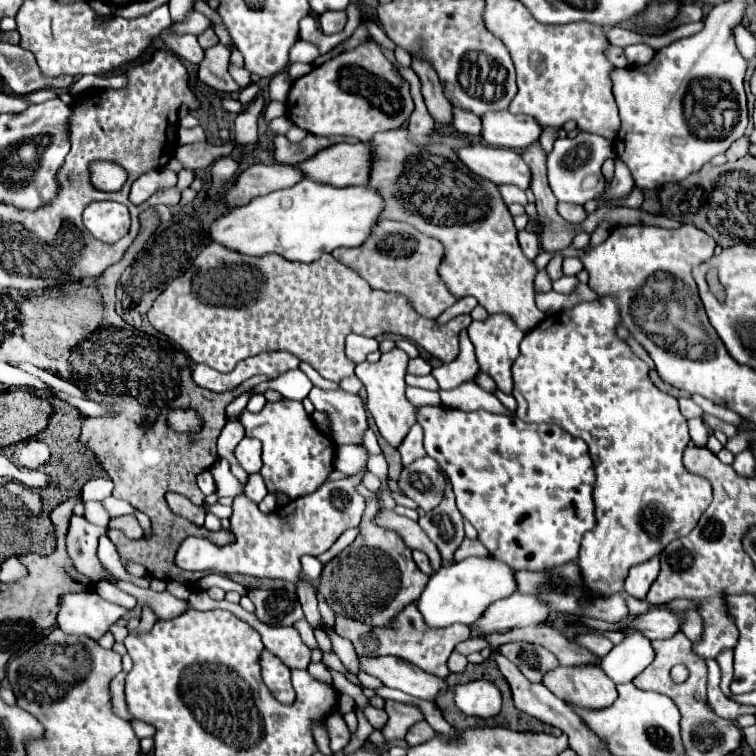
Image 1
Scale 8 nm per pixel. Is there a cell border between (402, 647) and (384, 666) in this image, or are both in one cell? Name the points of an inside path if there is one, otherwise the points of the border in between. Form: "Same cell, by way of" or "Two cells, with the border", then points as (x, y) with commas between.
Two cells, with the border (359, 658), (395, 656), (416, 665), (416, 667), (419, 667), (426, 673), (431, 673), (436, 677), (440, 677), (440, 679), (446, 679)

